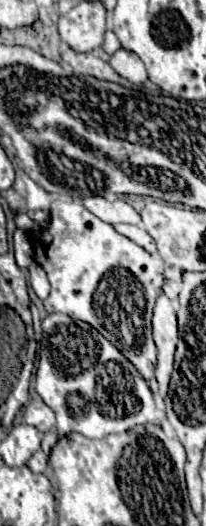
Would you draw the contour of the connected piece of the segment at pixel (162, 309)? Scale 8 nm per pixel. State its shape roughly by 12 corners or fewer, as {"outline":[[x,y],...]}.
{"outline":[[160,295],[152,317],[156,381],[164,397],[178,343],[176,311]]}

